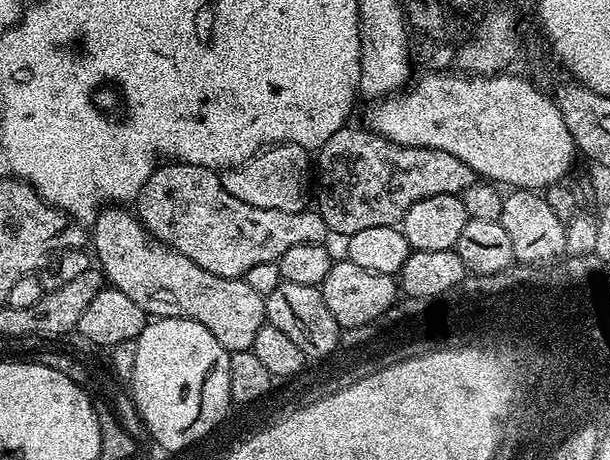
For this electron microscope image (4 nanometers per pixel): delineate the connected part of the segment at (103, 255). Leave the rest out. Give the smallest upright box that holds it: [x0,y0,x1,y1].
[92,208,266,352]

